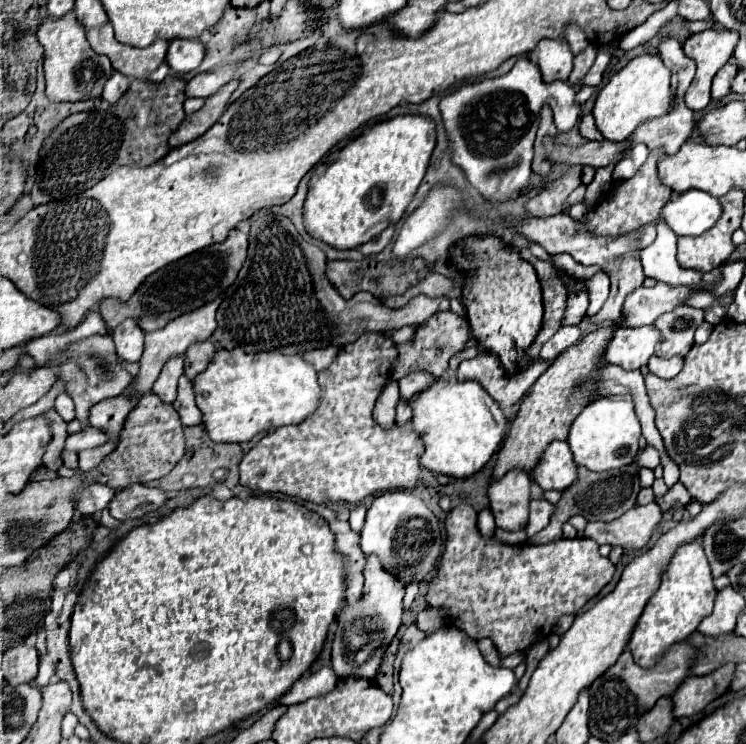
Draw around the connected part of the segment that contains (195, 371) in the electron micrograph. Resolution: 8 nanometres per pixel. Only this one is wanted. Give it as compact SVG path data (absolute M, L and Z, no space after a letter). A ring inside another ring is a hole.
M206 340L206 342L196 342L194 346L190 346L188 350L186 350L186 354L184 354L184 368L186 368L186 376L190 378L190 380L194 380L200 372L204 372L206 370L206 366L212 362L212 358L214 358L214 354L216 354L216 346L210 342L210 340Z

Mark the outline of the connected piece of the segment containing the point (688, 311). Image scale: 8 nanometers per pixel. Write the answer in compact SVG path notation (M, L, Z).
M678 306L672 312L662 314L654 326L662 332L656 356L686 356L694 346L694 330L704 322L704 310L692 306Z

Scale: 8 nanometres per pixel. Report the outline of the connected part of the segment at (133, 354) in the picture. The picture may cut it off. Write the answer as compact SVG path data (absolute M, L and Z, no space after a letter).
M126 318L122 324L118 324L112 330L112 338L116 344L118 356L122 356L128 362L140 360L142 348L144 348L144 332L138 326L138 322L134 322L134 318Z

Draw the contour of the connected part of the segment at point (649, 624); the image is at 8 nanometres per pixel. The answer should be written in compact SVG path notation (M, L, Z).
M698 540L684 544L674 554L668 570L662 574L662 584L656 590L656 594L648 600L634 632L628 642L630 652L634 654L634 660L640 666L654 666L658 658L676 642L682 642L690 638L690 634L696 632L702 618L710 614L716 600L716 586L714 576L710 570L710 562L702 550L702 544Z

